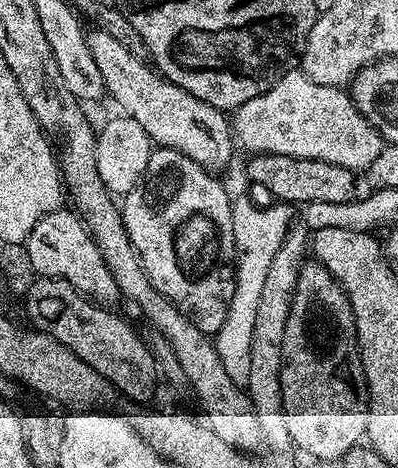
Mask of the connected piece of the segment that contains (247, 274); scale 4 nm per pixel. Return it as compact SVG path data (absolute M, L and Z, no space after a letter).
M239 197L230 202L231 237L235 240L235 290L225 315L225 323L213 334L215 350L229 371L229 379L240 387L246 386L249 379L251 344L253 343L253 323L257 323L257 307L261 304L261 290L265 288L265 275L269 272L268 261L277 255L288 229L293 224L292 206L287 203L254 205L247 197Z

